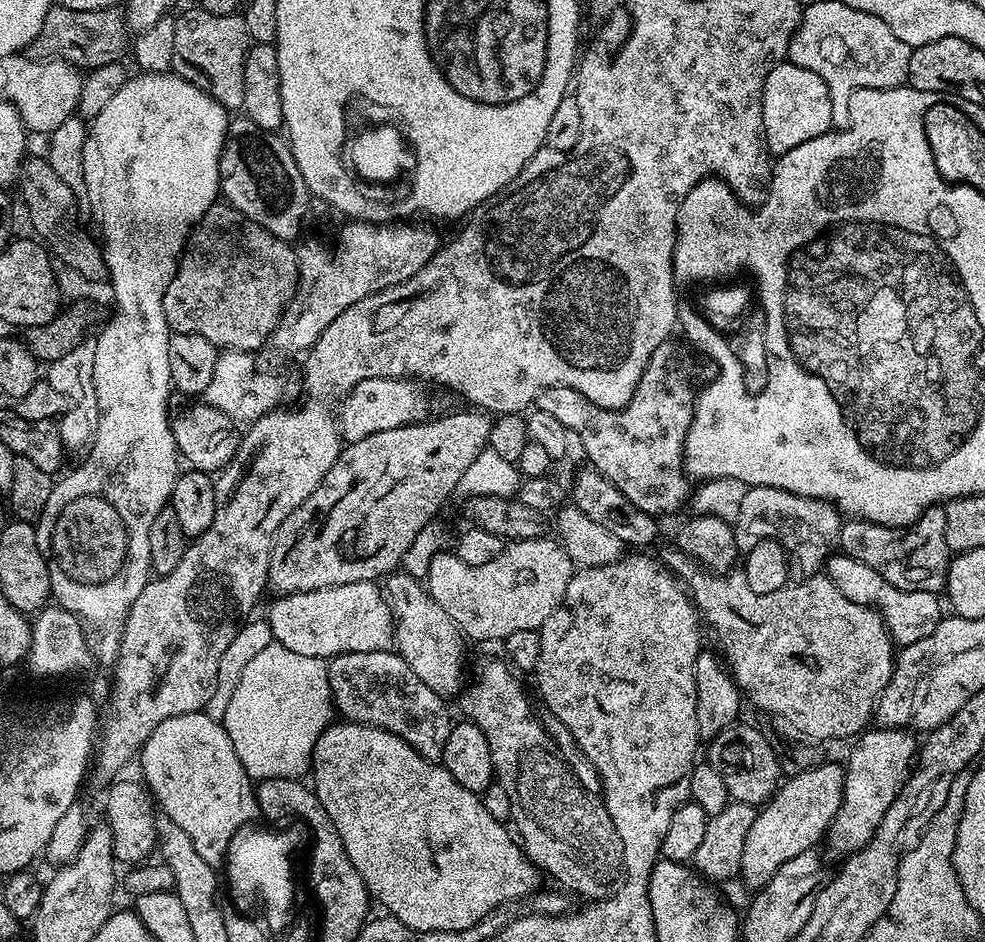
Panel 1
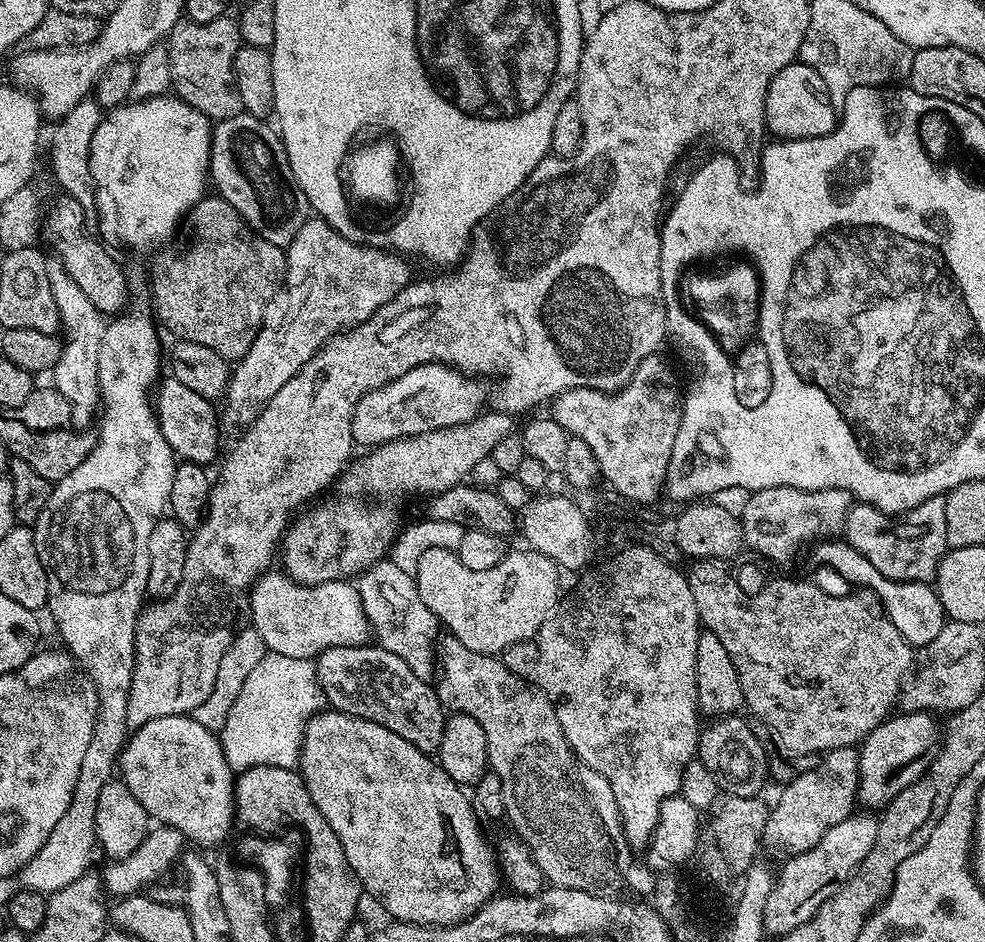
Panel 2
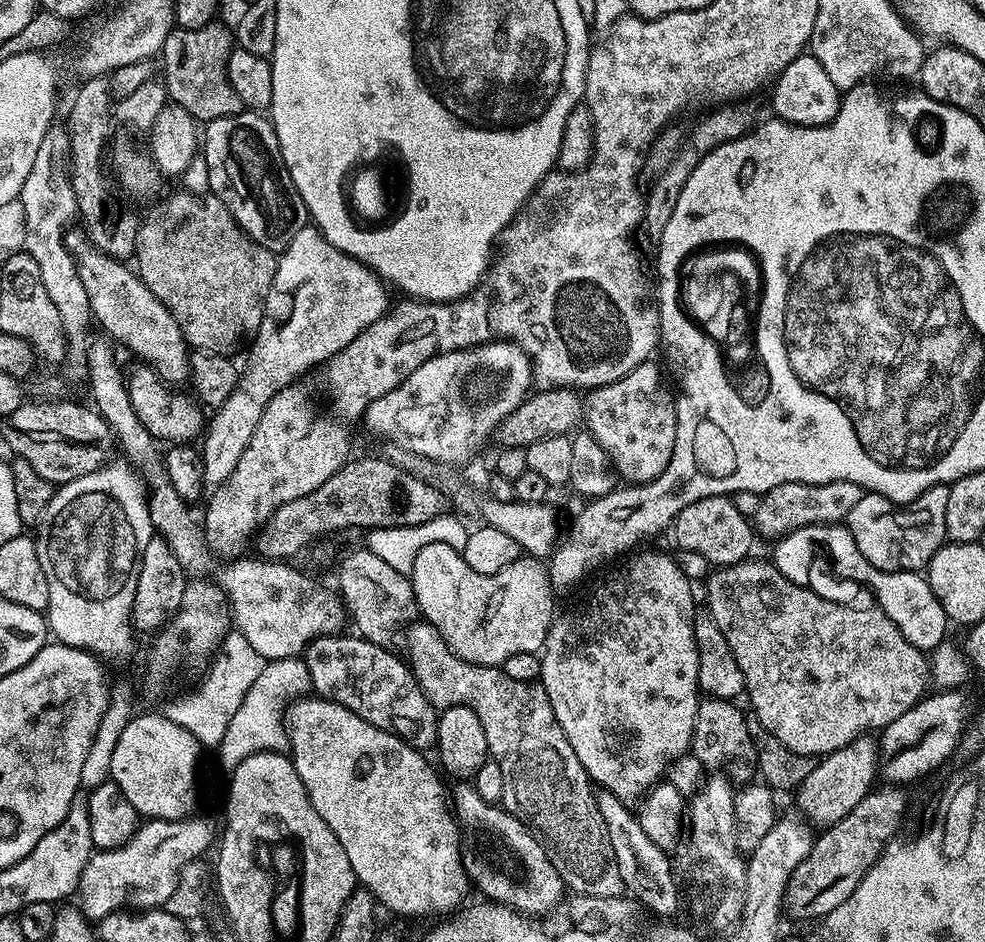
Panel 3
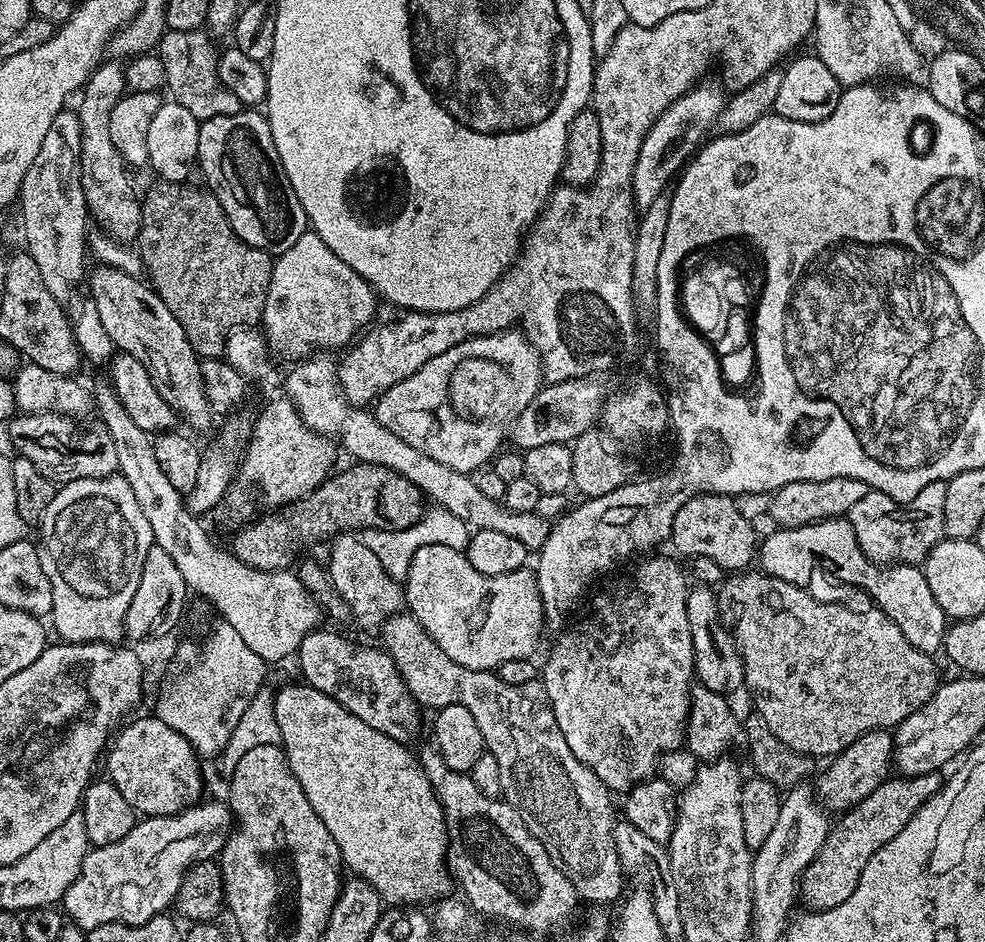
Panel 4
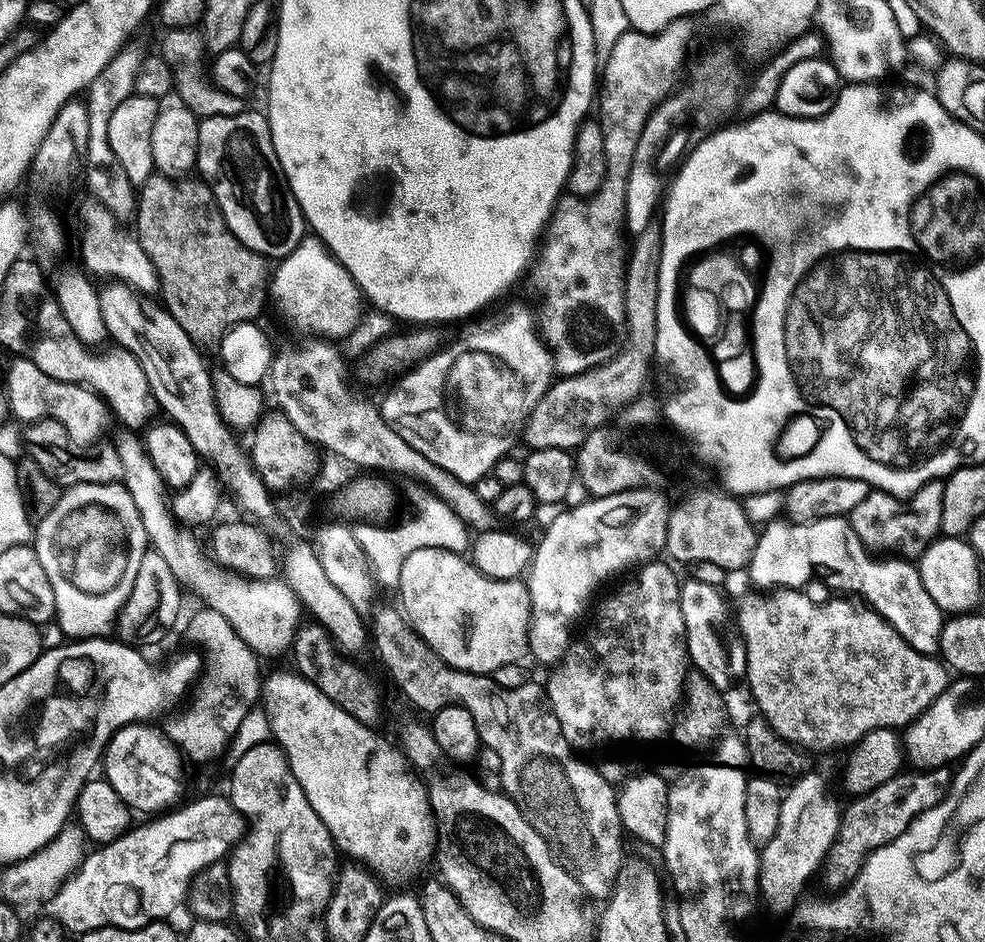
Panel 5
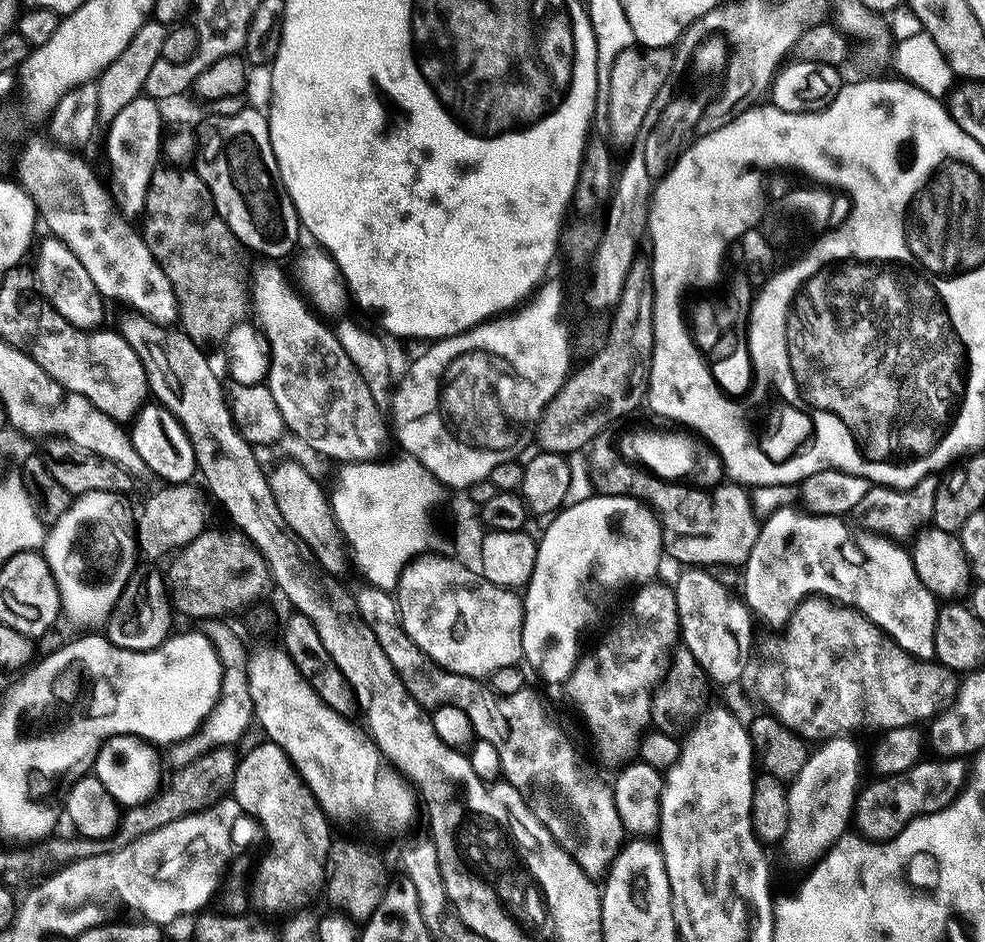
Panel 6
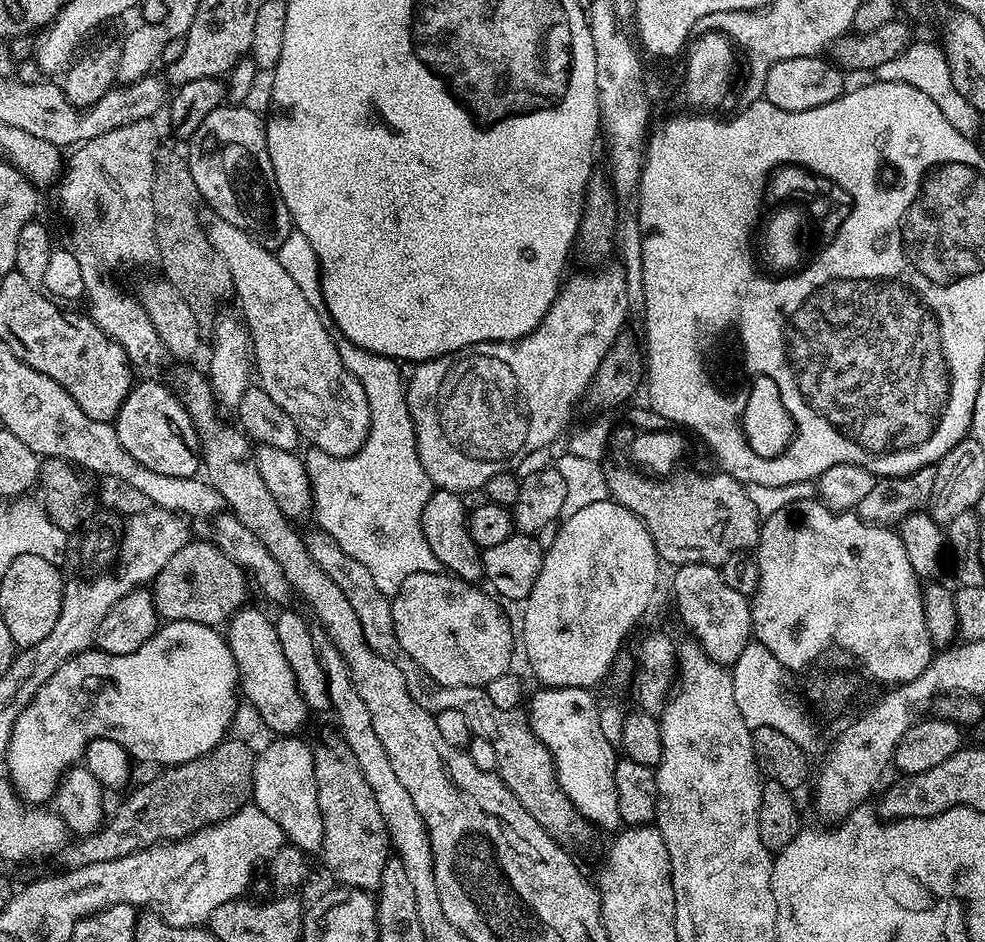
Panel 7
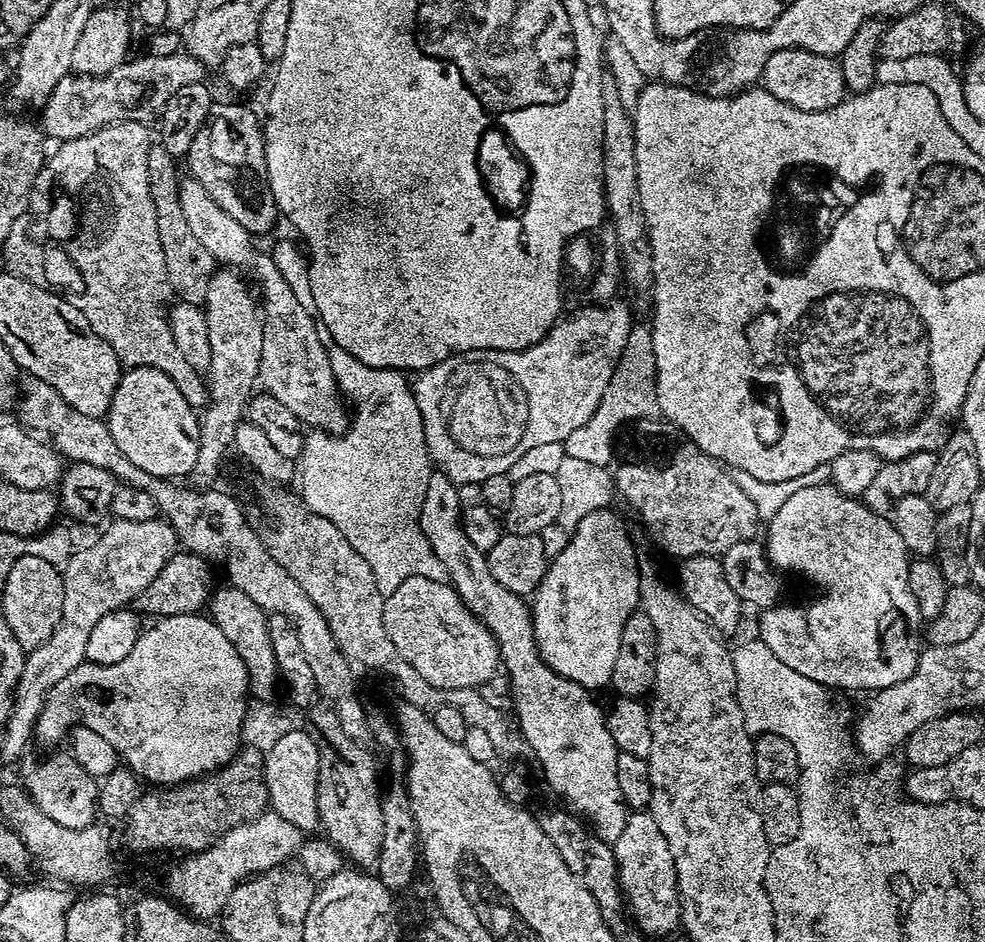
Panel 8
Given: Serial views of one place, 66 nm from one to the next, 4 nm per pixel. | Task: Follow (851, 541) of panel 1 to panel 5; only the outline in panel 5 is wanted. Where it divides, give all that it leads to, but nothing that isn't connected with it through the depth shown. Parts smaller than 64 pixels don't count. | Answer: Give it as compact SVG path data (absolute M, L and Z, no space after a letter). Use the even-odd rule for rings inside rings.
M938 479L926 482L907 498L872 490L866 498L862 498L862 502L858 502L858 506L854 506L846 519L852 525L854 534L858 534L858 538L869 549L885 548L888 554L916 558L941 535L943 489L944 480Z

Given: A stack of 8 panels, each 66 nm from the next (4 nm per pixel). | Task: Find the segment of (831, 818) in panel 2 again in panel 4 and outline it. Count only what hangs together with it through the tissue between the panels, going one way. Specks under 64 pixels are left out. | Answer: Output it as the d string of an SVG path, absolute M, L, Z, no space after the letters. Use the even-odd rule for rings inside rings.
M884 730L862 734L853 744L846 746L840 752L837 752L835 756L831 757L829 764L832 765L821 774L820 781L814 784L814 792L818 797L819 803L823 805L829 813L843 814L847 812L852 805L862 802L862 798L866 798L866 794L873 792L882 781L889 779L890 773L894 768L893 737Z

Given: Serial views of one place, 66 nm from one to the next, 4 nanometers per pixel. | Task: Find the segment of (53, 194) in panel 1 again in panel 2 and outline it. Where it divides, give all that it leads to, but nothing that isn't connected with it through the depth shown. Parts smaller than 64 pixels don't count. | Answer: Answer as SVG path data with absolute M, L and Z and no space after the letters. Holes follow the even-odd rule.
M60 194L56 200L56 205L48 212L42 224L42 236L48 239L48 244L53 248L55 259L65 268L70 278L78 284L79 289L90 298L97 310L103 314L120 314L125 311L124 303L128 300L128 280L124 277L124 272L120 269L120 264L88 233L88 216L84 213L84 208L79 204L77 197L72 194Z

